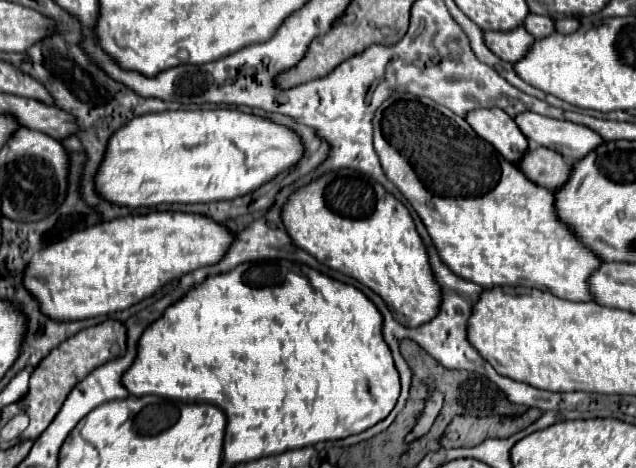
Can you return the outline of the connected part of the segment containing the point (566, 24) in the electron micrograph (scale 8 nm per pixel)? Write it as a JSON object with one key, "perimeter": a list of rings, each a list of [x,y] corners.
{"perimeter":[[[567,16],[567,18],[557,18],[555,20],[555,32],[559,32],[559,34],[571,34],[577,28],[579,28],[579,20],[577,18]]]}

